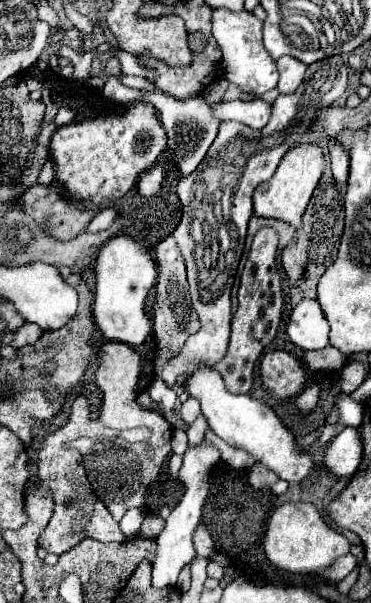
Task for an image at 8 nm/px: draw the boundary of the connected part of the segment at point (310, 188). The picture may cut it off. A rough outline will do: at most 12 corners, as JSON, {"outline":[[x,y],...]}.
{"outline":[[317,143],[285,153],[253,195],[259,217],[301,227],[323,177]]}

